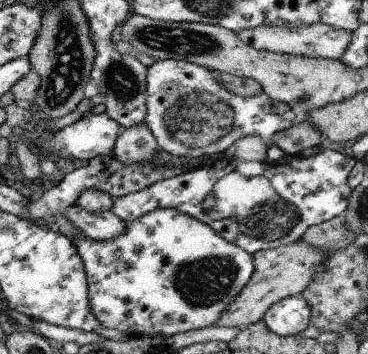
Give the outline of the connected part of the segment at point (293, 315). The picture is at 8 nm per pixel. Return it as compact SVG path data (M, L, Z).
M301 294L273 303L263 314L269 331L281 337L299 335L310 325L310 309Z

